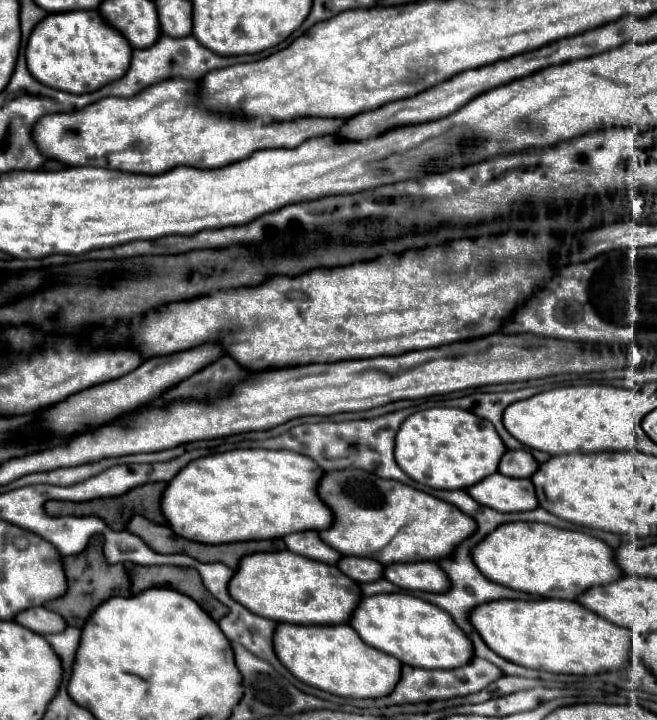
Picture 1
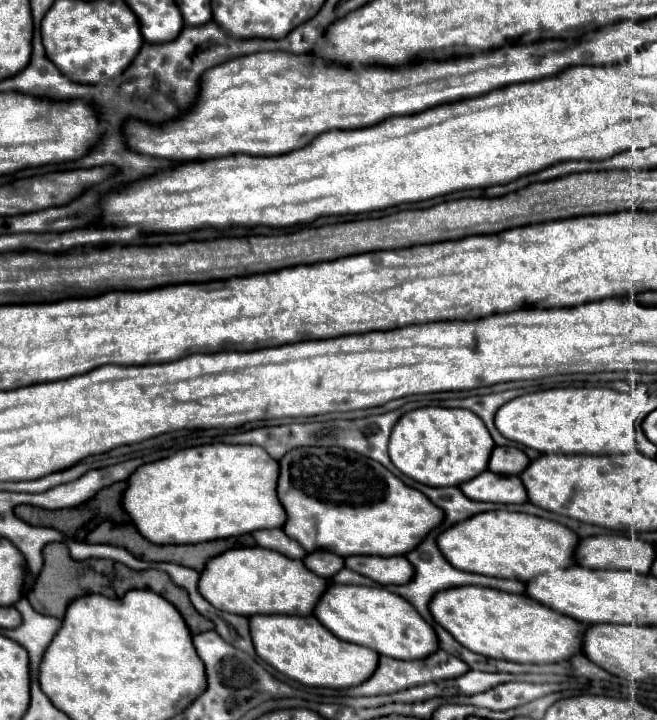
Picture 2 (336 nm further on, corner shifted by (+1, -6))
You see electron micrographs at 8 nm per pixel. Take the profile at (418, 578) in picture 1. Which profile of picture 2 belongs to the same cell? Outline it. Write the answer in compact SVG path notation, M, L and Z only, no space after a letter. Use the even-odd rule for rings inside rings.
M350 556L346 558L346 566L382 586L408 584L414 578L414 566L410 564L410 560L406 560L406 556Z

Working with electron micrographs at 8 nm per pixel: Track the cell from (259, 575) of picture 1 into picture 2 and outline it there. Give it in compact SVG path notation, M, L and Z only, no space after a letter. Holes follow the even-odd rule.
M236 548L228 550L206 564L200 580L202 596L214 604L214 608L240 614L290 614L310 616L328 588L328 580L310 572L302 560L290 560L280 552L266 548Z

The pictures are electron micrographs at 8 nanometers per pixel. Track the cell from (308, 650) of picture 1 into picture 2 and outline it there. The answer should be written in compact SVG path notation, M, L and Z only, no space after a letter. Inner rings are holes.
M254 616L250 618L250 634L254 636L256 654L276 668L280 674L304 684L304 686L320 686L344 690L362 684L374 674L378 666L378 652L344 642L330 634L316 616L296 618L296 616Z

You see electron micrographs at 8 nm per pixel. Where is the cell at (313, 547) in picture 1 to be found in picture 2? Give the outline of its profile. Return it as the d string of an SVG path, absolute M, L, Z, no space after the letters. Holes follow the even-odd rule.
M272 528L272 530L258 530L252 534L258 542L258 546L262 548L270 548L276 550L288 558L296 558L296 560L304 560L306 550L296 542L290 540L290 536L286 536L286 532L282 528Z

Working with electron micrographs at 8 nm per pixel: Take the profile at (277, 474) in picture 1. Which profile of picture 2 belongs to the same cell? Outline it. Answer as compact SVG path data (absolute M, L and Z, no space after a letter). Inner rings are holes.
M208 444L184 448L176 454L144 464L128 480L122 506L136 524L138 532L154 544L200 544L230 536L248 534L262 528L280 528L286 524L286 512L276 494L278 462L260 446Z

